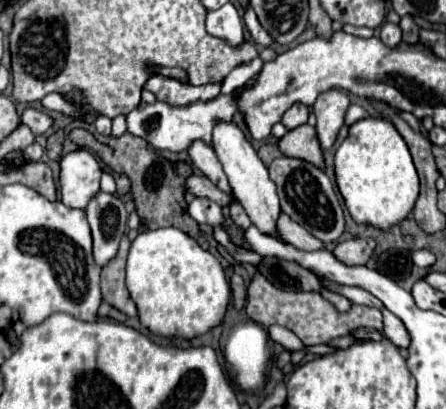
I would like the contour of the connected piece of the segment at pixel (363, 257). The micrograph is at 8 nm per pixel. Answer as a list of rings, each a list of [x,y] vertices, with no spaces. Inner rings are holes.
[[[354,237],[354,239],[338,243],[334,249],[334,255],[336,255],[336,259],[340,259],[346,265],[364,265],[372,255],[374,245],[376,243],[372,239]]]

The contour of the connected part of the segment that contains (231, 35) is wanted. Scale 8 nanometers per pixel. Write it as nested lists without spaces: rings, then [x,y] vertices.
[[[236,9],[208,11],[206,29],[210,35],[228,41],[228,45],[240,45],[244,41],[244,25]]]

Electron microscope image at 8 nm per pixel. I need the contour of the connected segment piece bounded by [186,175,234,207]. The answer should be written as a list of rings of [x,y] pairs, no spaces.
[[[192,175],[192,177],[188,177],[186,189],[188,189],[192,195],[196,195],[196,197],[206,197],[206,199],[216,201],[216,203],[222,205],[222,207],[226,207],[226,205],[230,205],[230,203],[234,201],[232,195],[220,191],[220,189],[218,189],[216,185],[212,185],[212,181],[208,181],[208,177],[204,177],[204,175]]]

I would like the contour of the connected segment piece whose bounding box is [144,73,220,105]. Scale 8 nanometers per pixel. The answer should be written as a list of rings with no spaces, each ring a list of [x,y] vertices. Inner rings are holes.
[[[160,73],[152,75],[148,79],[148,83],[144,85],[144,89],[152,91],[156,95],[156,99],[166,101],[170,105],[188,105],[192,101],[208,101],[220,95],[220,85],[202,85],[202,87],[194,87],[190,83],[182,83],[170,77],[164,77]]]

